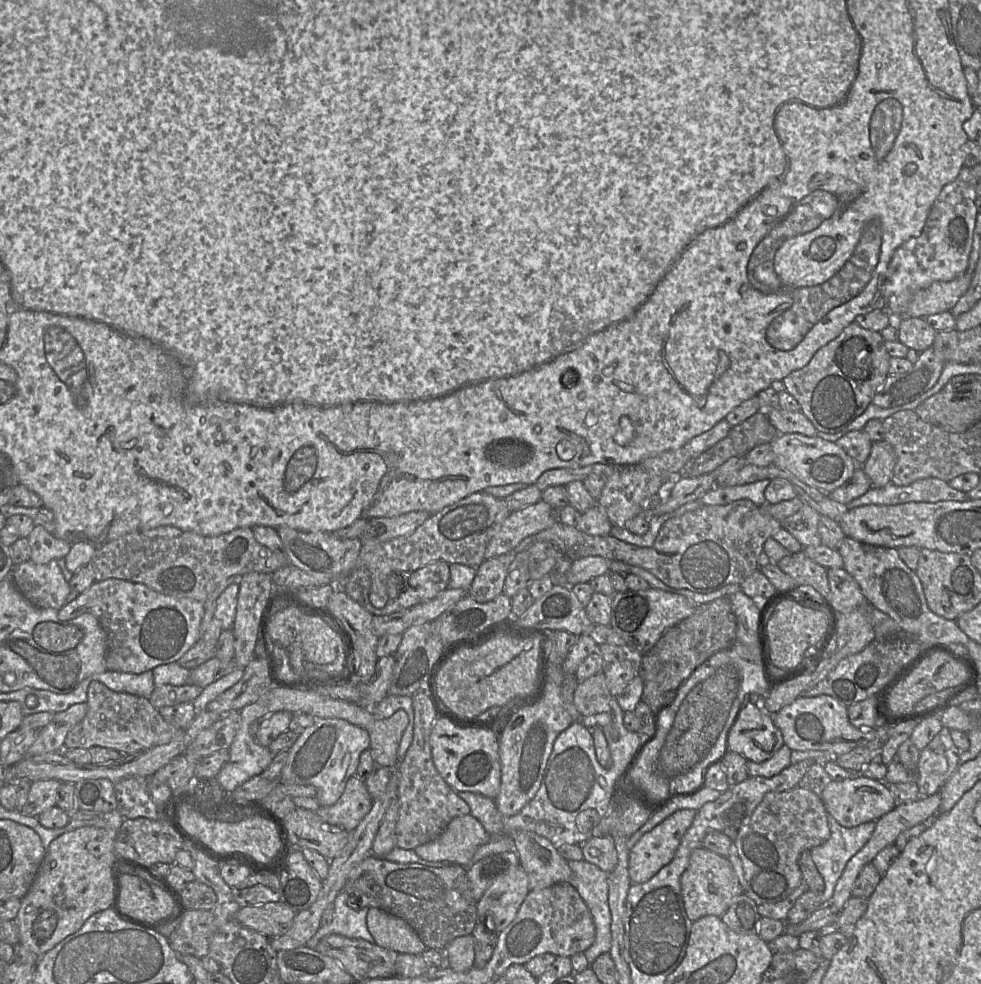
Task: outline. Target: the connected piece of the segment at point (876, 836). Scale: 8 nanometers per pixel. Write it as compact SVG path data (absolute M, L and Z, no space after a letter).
M935 793L930 796L920 797L912 802L897 805L893 810L885 814L883 817L879 818L876 821L875 829L868 842L846 864L846 867L835 886L832 899L829 904L826 905L832 907L835 913L840 913L848 900L852 897L852 889L854 883L863 867L871 863L877 856L877 854L884 848L889 845L895 844L896 839L903 831L908 830L920 823L929 823L936 816L938 808L940 806L940 802L940 794Z

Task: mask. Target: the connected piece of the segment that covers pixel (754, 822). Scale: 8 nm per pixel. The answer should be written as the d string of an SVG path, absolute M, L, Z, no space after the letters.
M796 787L784 792L768 792L749 820L739 827L734 851L727 857L743 892L757 905L786 899L803 883L799 856L805 850L823 844L830 837L828 812L821 797Z

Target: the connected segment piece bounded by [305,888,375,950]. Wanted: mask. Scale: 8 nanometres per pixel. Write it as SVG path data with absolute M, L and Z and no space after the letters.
M343 888L333 902L333 920L328 925L321 925L305 946L316 950L320 940L331 934L338 934L350 939L363 939L375 944L366 924L369 909L366 907L360 909L352 908L348 905L348 900L348 895Z

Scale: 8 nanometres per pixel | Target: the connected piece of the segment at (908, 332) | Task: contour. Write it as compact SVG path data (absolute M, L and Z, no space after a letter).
M903 317L894 320L898 329L898 341L909 349L922 352L932 347L937 331L925 320L918 317Z

